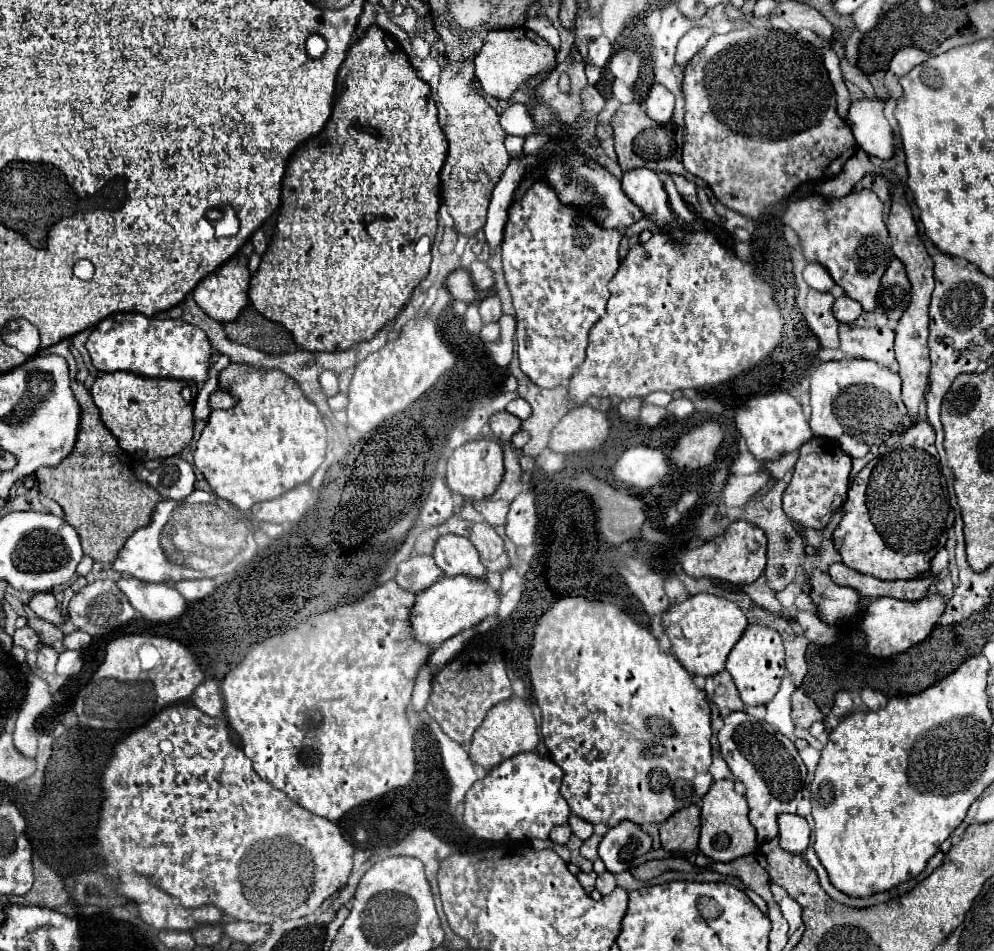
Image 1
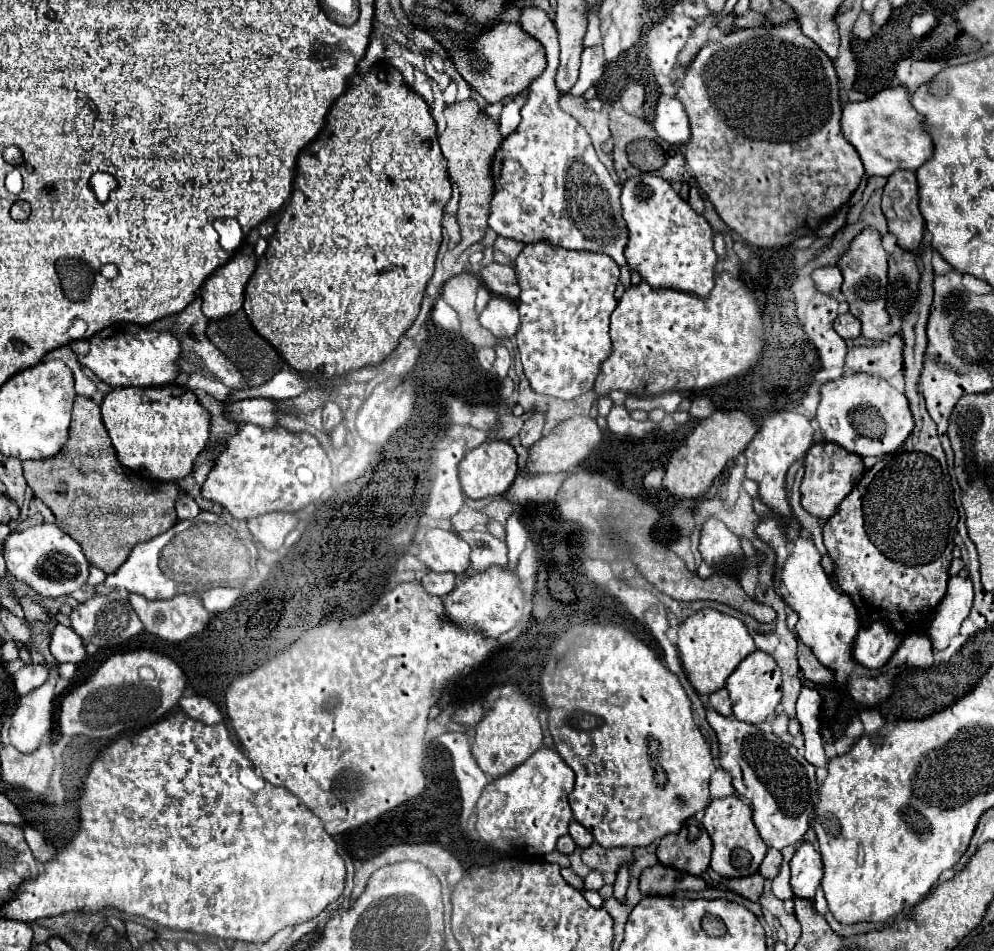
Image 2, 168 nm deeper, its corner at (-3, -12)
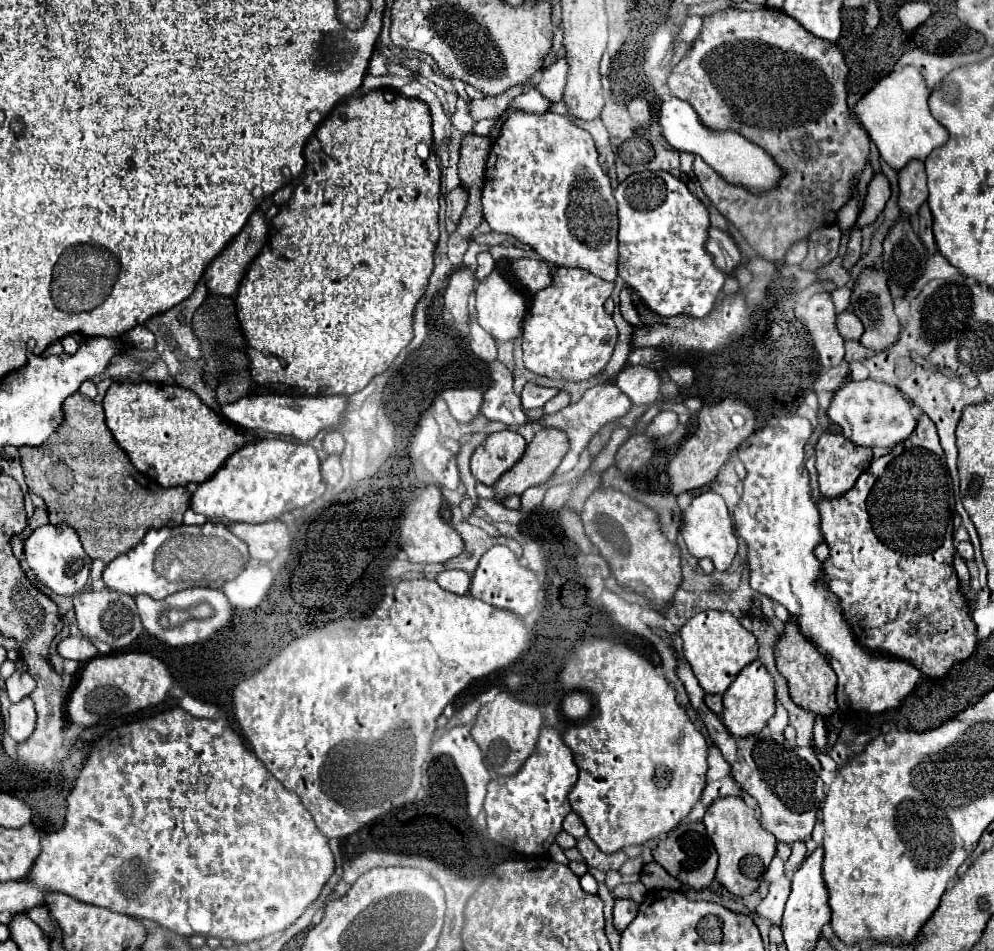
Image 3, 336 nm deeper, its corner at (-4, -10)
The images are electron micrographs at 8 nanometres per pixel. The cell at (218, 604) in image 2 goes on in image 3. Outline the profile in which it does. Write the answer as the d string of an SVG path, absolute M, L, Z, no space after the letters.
M248 566L234 580L224 584L222 590L236 608L248 610L256 608L268 596L272 582L274 572L268 566Z

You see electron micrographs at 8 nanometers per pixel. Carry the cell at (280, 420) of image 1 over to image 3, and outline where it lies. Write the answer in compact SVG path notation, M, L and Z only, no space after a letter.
M262 438L242 446L220 466L220 470L210 480L200 484L192 496L190 508L196 514L204 514L208 518L224 518L228 522L268 522L280 518L284 512L312 504L324 494L324 490L326 484L320 476L320 460L310 444L294 444L282 438Z

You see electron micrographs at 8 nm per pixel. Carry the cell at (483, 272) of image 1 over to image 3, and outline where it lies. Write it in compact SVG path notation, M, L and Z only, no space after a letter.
M532 258L514 260L510 268L518 284L532 294L538 292L540 288L548 288L548 284L552 284L552 272L556 270L554 264L548 264L546 260L532 260Z

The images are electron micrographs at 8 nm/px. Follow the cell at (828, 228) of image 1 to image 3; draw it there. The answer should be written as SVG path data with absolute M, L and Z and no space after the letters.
M872 268L872 270L866 270L862 274L862 278L856 282L854 290L852 290L852 312L862 320L864 324L864 334L860 338L860 344L864 348L872 348L876 352L884 352L888 348L892 348L902 332L900 328L900 322L898 322L898 316L894 314L894 306L892 306L892 296L888 292L888 286L886 286L886 276Z

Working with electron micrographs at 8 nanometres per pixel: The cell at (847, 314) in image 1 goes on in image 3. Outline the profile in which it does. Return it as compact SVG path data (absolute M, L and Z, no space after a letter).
M842 312L842 314L838 314L836 324L838 324L838 332L840 332L840 336L844 340L860 340L860 336L864 332L864 326L856 318L854 312Z

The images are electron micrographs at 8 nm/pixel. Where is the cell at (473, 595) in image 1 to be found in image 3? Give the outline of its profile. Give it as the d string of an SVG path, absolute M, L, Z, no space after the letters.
M492 546L482 558L480 564L472 576L472 588L470 594L476 596L478 600L492 604L496 608L510 610L518 616L530 614L536 604L538 604L538 592L540 592L540 582L538 576L520 564L520 558L508 548L508 546Z

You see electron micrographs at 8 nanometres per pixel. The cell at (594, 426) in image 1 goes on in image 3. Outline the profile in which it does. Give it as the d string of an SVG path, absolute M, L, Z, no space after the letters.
M542 428L534 440L526 446L524 456L494 484L494 492L496 492L496 500L504 500L508 496L520 496L526 488L530 486L540 486L544 482L548 482L548 478L554 474L554 470L558 468L558 464L562 462L562 458L568 452L568 436L562 430L556 428Z

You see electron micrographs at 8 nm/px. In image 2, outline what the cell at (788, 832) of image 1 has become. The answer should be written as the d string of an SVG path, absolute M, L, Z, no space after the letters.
M801 842L789 866L791 866L791 888L795 896L813 900L815 888L819 886L821 876L823 876L821 854L815 850L811 842Z

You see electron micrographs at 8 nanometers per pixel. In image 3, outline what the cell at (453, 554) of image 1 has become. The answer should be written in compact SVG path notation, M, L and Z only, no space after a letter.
M418 486L410 502L404 506L404 520L400 522L398 544L406 552L410 562L418 564L444 564L446 560L458 556L464 550L460 534L442 520L442 494L438 486Z

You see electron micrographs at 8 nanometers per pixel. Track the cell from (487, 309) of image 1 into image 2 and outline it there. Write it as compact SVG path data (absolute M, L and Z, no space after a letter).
M491 296L487 308L483 310L483 314L479 318L479 322L483 328L491 330L495 334L495 338L509 338L517 332L519 312L511 300Z

